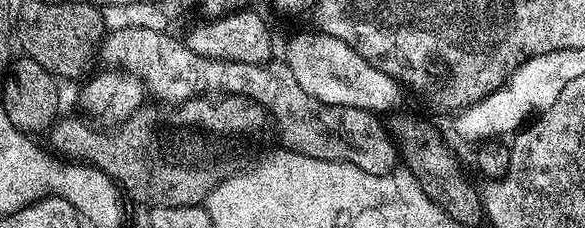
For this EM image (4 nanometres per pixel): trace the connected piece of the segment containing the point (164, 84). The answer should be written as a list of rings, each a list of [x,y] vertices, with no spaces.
[[[122,28],[113,30],[105,37],[99,51],[104,57],[104,66],[119,68],[123,73],[138,79],[145,91],[157,98],[160,104],[183,104],[192,98],[201,96],[223,96],[236,94],[240,98],[254,100],[263,108],[269,119],[276,121],[276,134],[280,137],[279,145],[295,154],[310,156],[327,162],[348,162],[351,166],[362,168],[362,172],[371,174],[391,174],[398,162],[398,147],[388,133],[385,123],[379,122],[377,115],[371,110],[362,108],[346,108],[334,104],[322,104],[322,100],[314,100],[310,92],[306,92],[298,80],[294,80],[294,72],[290,72],[287,61],[273,60],[264,64],[238,64],[226,60],[214,60],[196,50],[189,50],[183,41],[171,38],[171,33],[150,28]]]

